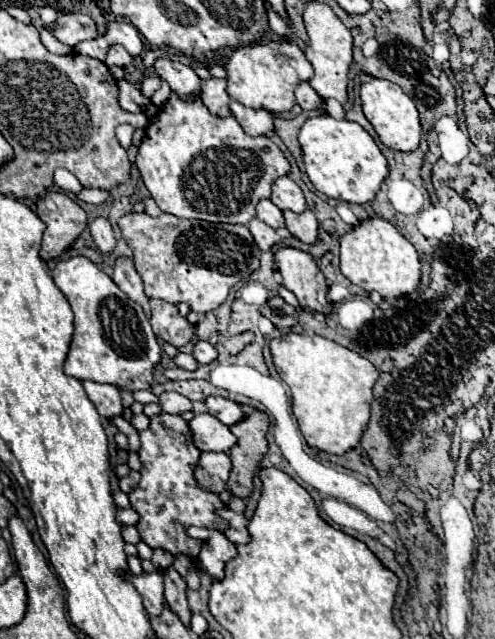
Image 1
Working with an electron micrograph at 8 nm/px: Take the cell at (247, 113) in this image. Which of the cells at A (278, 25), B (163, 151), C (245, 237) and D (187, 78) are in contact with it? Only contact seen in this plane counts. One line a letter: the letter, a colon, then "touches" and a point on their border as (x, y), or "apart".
A: apart
B: touches (243, 128)
C: apart
D: apart

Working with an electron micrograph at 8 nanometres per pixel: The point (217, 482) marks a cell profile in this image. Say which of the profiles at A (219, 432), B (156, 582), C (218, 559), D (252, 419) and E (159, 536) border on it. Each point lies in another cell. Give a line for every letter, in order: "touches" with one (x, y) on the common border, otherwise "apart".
A: touches (215, 451)
B: apart
C: apart
D: touches (230, 470)
E: touches (196, 481)

